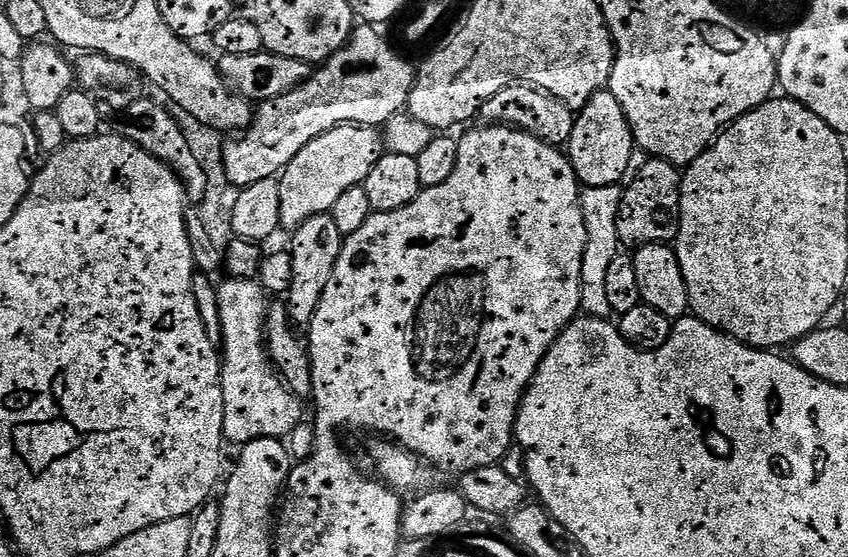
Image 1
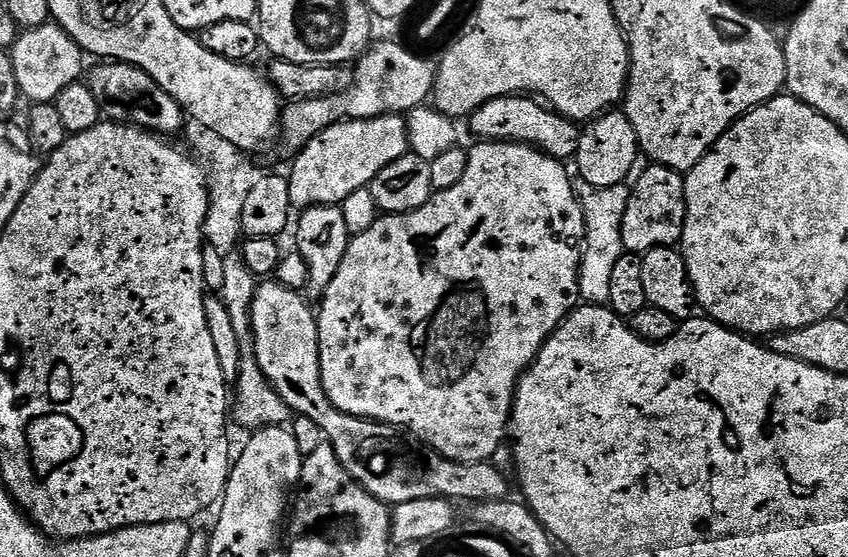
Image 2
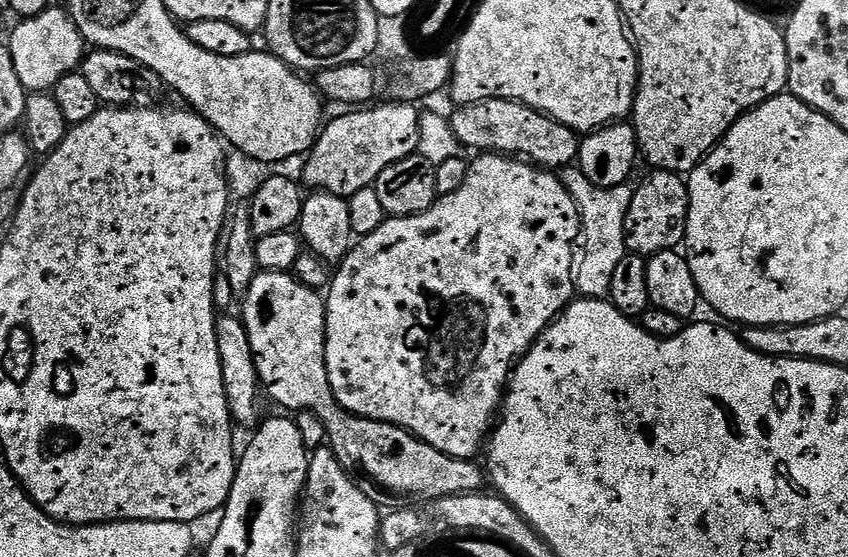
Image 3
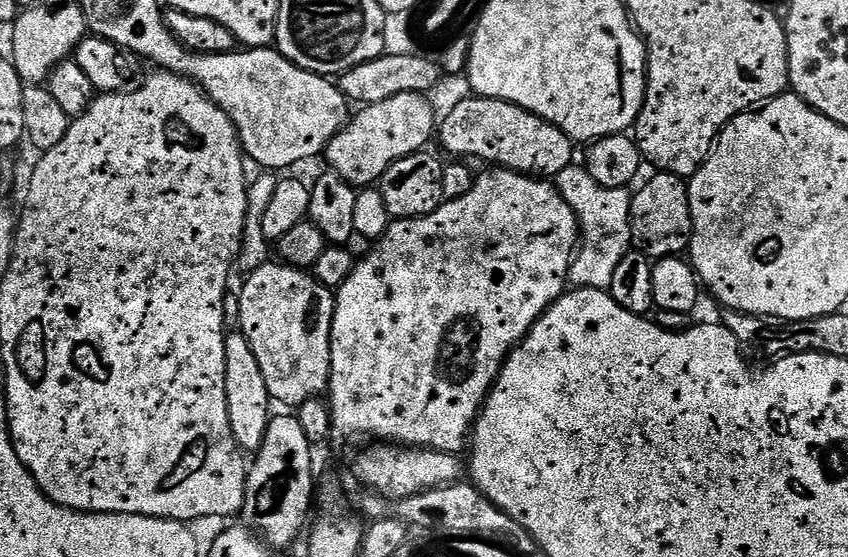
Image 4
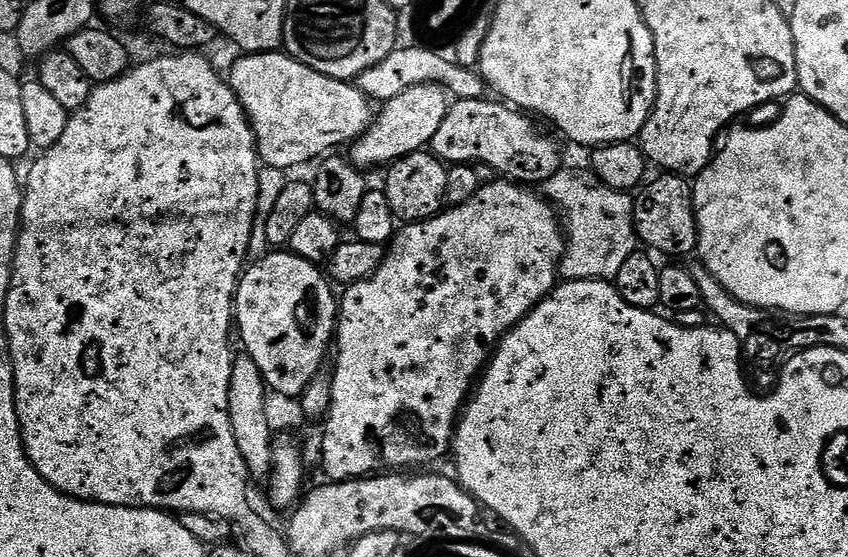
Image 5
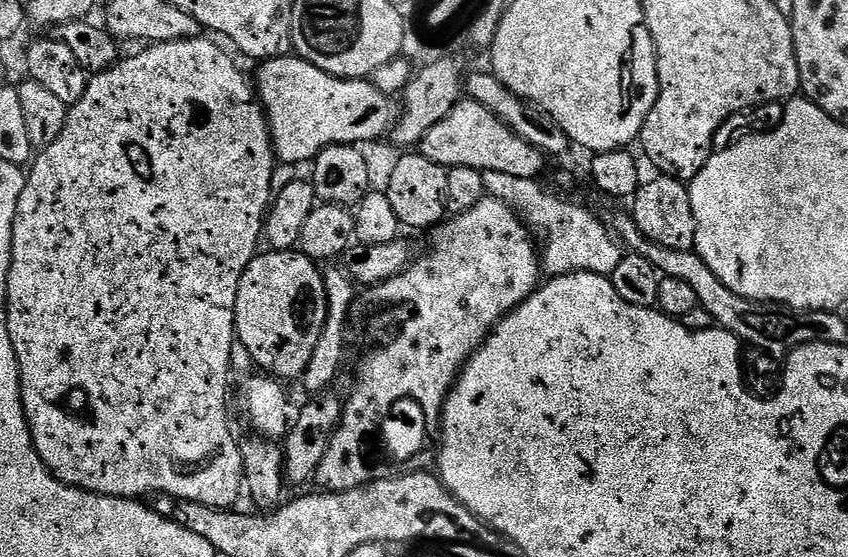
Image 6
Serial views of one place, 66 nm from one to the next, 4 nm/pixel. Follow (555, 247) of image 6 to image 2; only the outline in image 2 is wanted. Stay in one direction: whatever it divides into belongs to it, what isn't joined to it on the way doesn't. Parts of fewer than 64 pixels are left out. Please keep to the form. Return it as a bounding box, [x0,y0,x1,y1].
[576,180,631,305]

